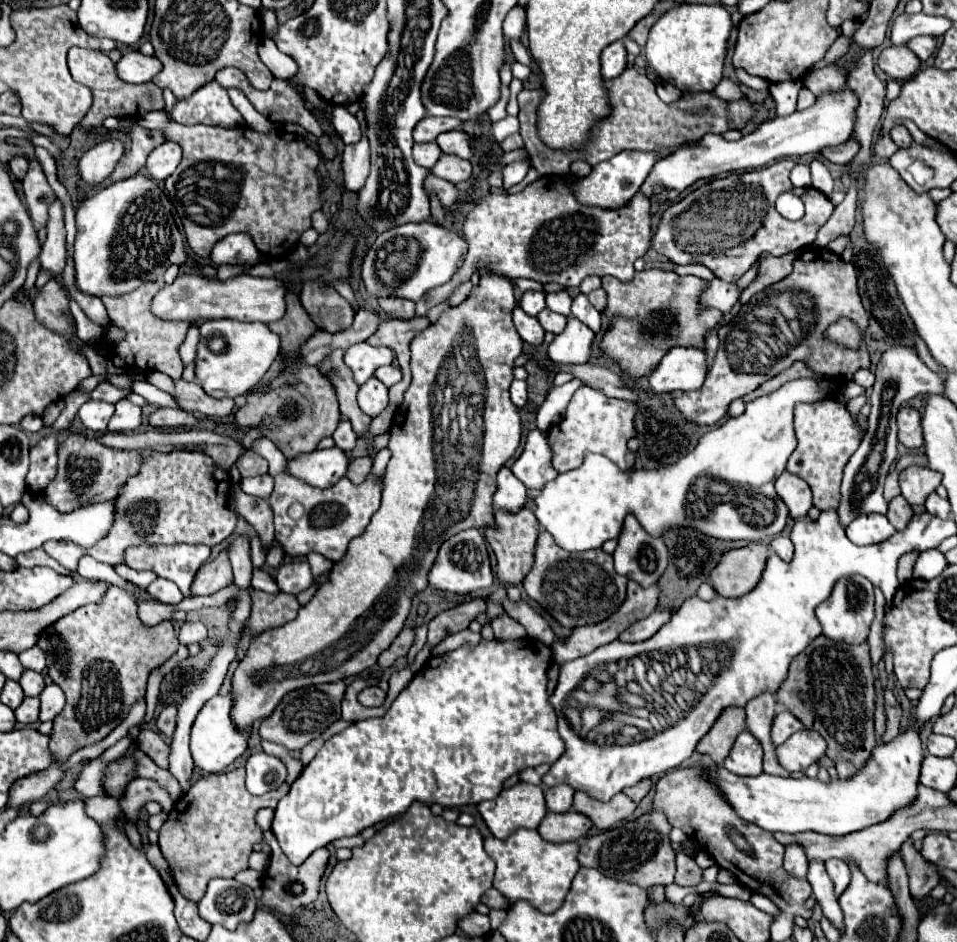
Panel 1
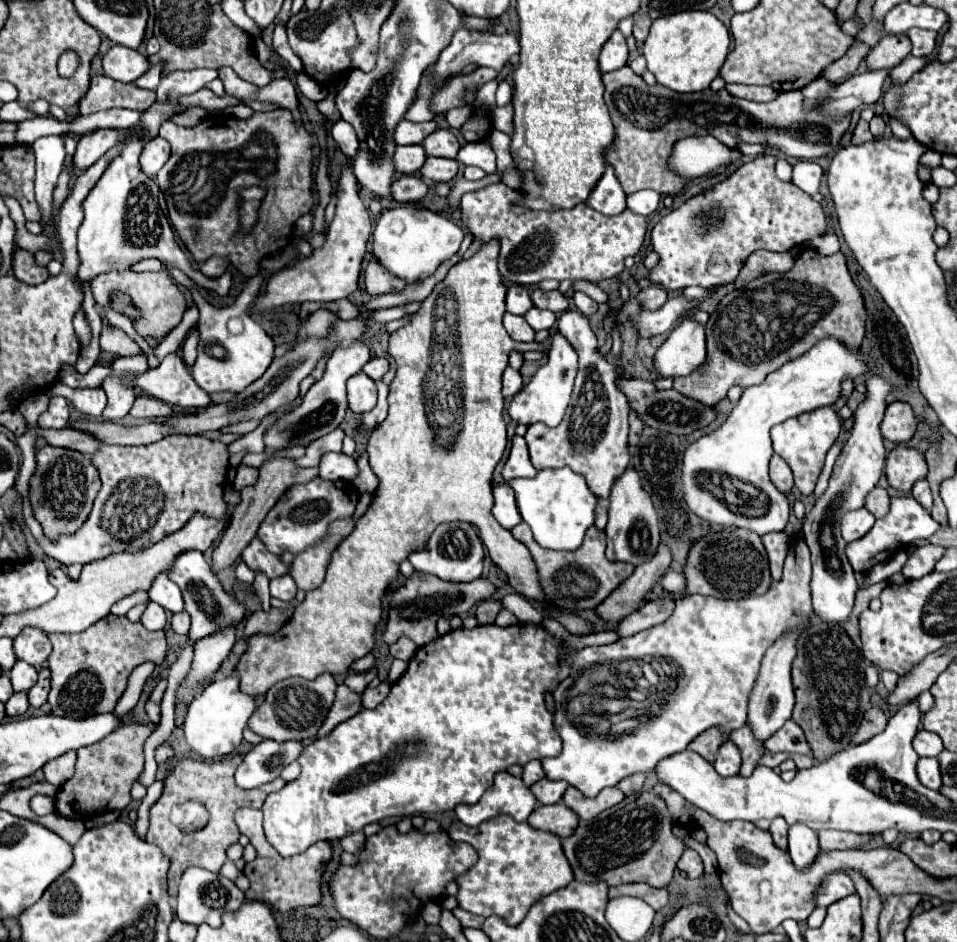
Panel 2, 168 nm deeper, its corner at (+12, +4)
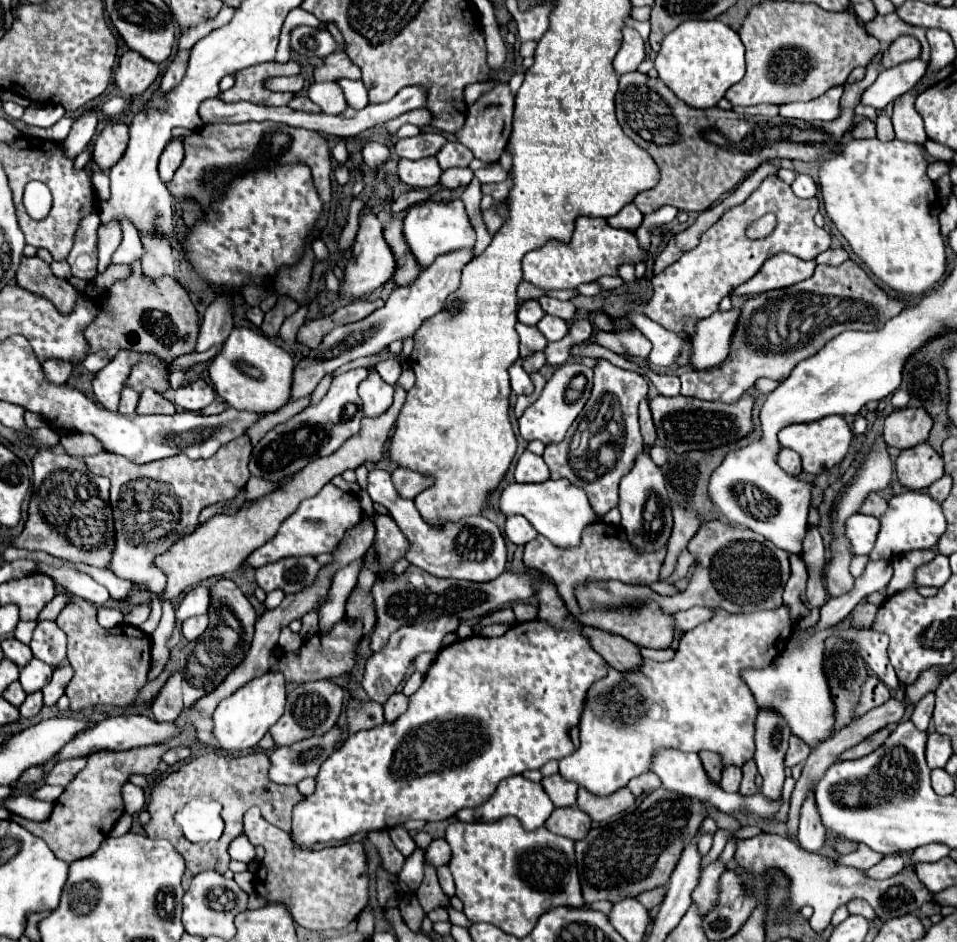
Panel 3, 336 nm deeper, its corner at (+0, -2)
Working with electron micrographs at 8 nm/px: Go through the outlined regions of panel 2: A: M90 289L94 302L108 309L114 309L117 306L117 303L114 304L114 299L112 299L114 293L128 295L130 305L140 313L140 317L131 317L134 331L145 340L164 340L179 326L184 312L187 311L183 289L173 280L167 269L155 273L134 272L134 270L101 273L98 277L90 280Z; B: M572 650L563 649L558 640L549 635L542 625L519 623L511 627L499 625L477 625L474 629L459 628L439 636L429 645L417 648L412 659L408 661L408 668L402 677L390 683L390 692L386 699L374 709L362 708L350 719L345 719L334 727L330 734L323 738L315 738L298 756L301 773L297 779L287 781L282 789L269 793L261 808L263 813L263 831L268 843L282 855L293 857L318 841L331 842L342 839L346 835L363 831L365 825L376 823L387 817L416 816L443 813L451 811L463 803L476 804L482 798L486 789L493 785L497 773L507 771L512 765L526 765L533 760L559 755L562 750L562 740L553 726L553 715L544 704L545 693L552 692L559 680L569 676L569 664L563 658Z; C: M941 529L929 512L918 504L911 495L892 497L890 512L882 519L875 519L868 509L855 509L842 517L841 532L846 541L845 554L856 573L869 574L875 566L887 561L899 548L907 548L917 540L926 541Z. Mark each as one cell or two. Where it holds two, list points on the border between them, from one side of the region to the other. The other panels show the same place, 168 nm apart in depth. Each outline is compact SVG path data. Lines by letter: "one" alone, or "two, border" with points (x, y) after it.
A: one
B: one
C: two, border (877, 519), (862, 536), (847, 544)

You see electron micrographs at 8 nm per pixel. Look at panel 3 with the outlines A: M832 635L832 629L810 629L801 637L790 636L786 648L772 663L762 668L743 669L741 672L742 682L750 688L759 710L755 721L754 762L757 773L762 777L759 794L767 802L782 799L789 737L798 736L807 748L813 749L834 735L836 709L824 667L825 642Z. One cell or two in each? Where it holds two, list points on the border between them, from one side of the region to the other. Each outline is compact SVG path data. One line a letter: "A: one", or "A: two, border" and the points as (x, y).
A: two, border (759, 710), (769, 709), (776, 713), (786, 724), (791, 734)

